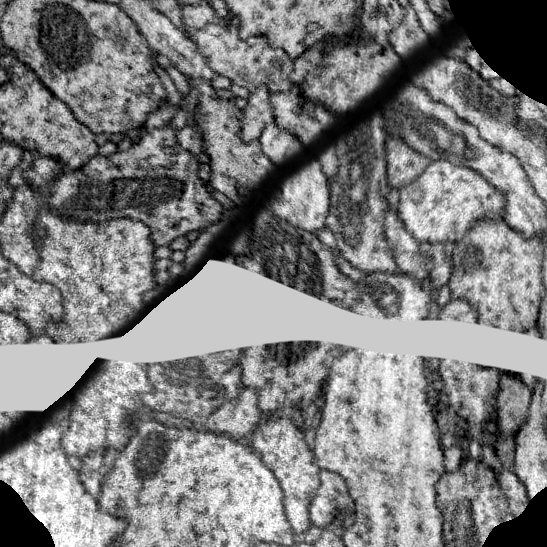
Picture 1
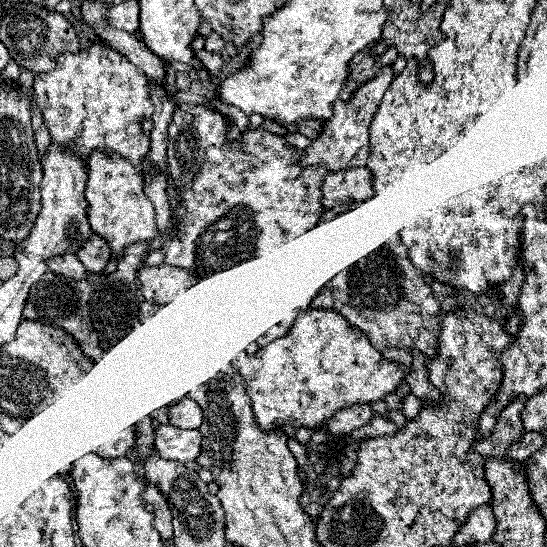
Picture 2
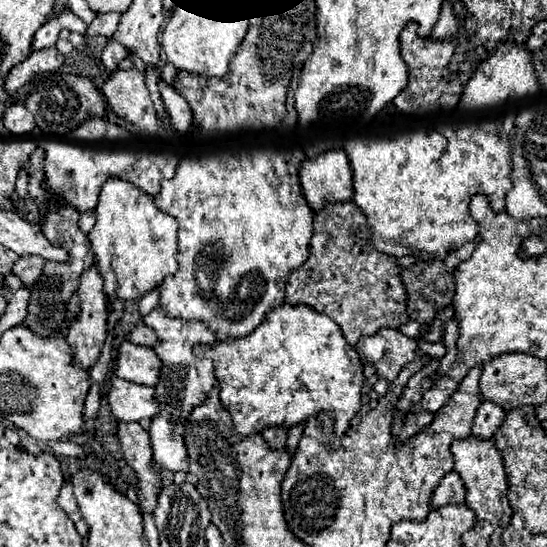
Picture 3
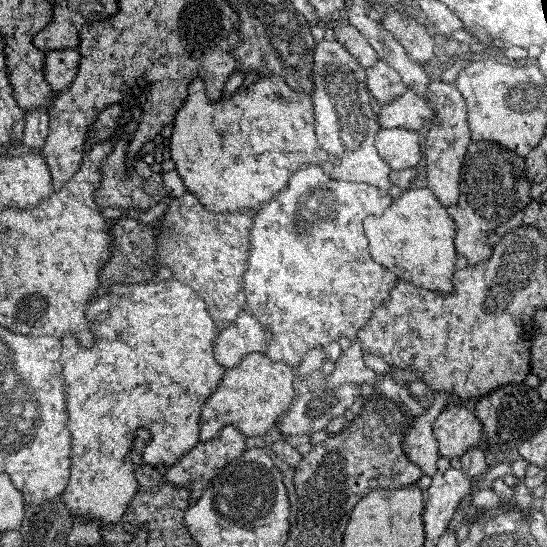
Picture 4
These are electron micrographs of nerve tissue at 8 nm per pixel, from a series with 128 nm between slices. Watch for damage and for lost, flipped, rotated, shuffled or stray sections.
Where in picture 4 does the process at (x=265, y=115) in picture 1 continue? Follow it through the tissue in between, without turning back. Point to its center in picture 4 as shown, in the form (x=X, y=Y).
(x=407, y=110)

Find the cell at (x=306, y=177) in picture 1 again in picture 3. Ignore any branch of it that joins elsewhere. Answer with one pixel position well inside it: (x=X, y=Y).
(x=185, y=381)

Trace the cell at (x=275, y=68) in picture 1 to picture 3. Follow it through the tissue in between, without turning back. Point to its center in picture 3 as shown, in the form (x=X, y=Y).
(x=181, y=514)

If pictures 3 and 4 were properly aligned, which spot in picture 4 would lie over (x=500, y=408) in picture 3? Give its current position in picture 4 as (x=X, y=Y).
(x=23, y=163)

